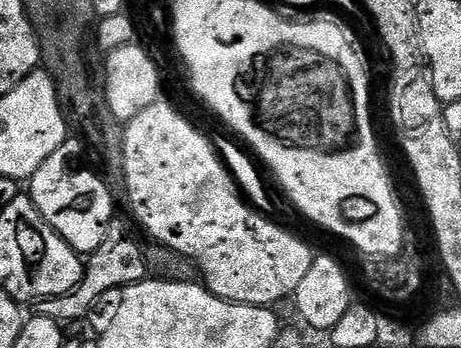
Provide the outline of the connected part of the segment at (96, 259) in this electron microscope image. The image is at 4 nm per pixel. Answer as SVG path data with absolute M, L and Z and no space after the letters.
M115 217L110 221L103 245L99 245L99 249L95 249L95 253L88 256L81 284L65 295L38 302L35 307L36 314L46 315L69 325L72 319L83 318L108 291L116 292L118 289L130 287L133 283L140 283L146 278L145 251L133 240L133 235L129 232L130 220L126 219Z

